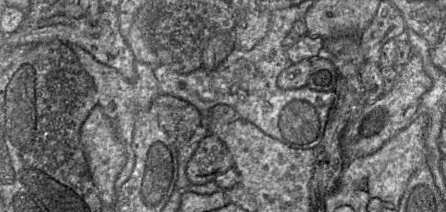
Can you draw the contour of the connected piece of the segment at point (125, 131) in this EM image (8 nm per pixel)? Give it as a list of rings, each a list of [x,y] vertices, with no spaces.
[[[72,46],[71,48],[78,57],[83,69],[93,80],[97,93],[97,105],[101,106],[106,116],[113,121],[117,136],[126,150],[126,163],[115,182],[115,189],[118,192],[122,185],[128,181],[134,169],[135,154],[132,142],[137,117],[140,111],[150,108],[152,101],[161,93],[160,86],[154,74],[154,69],[148,64],[136,60],[136,78],[133,81],[129,81],[118,70],[99,62],[93,55],[81,47]]]

